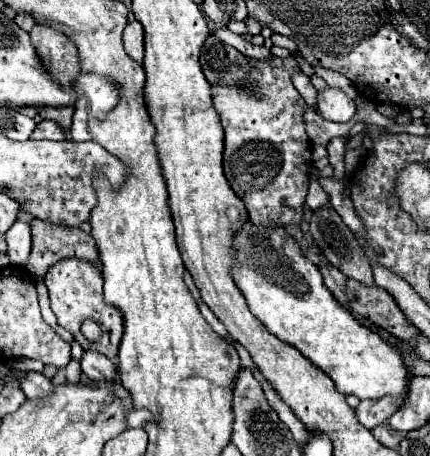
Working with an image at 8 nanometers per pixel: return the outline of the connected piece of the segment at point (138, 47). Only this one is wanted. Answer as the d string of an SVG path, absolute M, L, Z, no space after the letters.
M130 21L124 29L124 49L126 53L142 63L142 57L144 57L144 27L140 21Z

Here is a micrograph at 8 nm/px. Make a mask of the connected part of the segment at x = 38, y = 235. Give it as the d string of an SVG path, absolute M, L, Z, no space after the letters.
M34 219L32 227L32 253L28 259L26 269L36 277L42 279L46 269L56 263L58 259L78 257L86 261L98 261L98 245L90 233L84 233L80 227L60 227L54 223L46 223Z

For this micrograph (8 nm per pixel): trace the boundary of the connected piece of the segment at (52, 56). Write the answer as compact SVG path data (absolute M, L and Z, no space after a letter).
M36 23L30 31L30 37L32 45L36 47L42 61L50 67L52 75L62 85L70 85L70 81L80 71L80 55L72 39L44 23Z

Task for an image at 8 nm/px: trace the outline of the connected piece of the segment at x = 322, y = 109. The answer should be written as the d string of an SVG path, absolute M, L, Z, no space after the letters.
M326 87L316 97L318 113L334 123L348 123L356 115L354 101L338 87Z

